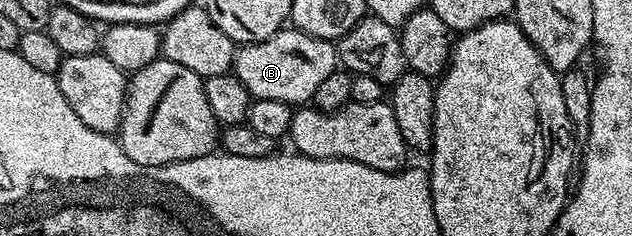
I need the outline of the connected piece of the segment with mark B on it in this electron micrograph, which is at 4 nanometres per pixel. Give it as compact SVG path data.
M283 29L259 43L241 44L234 53L232 73L254 99L306 105L313 100L316 88L339 67L338 48L331 40L317 39L297 29Z

